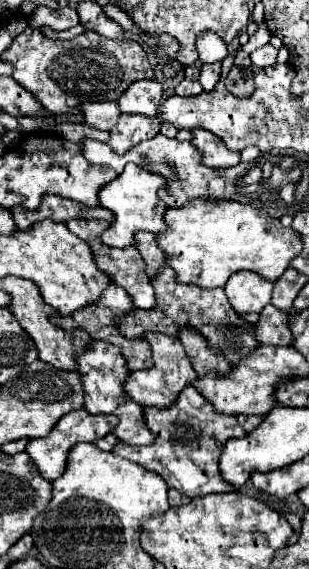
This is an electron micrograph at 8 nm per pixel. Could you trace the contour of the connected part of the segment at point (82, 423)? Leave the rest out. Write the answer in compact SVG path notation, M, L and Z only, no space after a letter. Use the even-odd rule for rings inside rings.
M72 410L68 414L64 414L56 426L50 430L50 434L46 438L30 438L28 446L26 446L26 452L30 454L32 462L36 464L38 472L42 478L46 478L48 482L56 480L62 470L66 468L66 454L70 450L70 446L78 444L78 442L94 442L102 436L106 436L108 432L112 432L112 428L118 424L118 418L114 418L112 414L86 414L86 410Z

